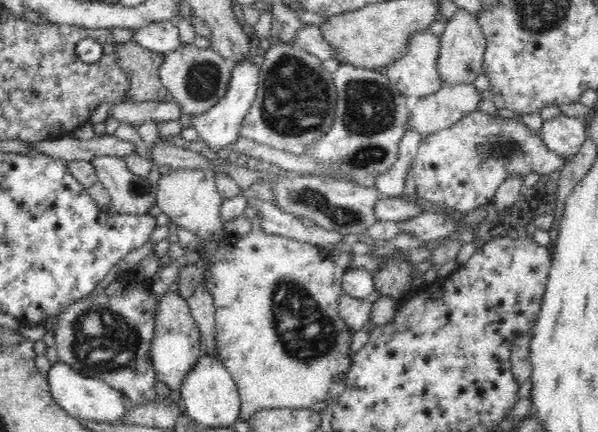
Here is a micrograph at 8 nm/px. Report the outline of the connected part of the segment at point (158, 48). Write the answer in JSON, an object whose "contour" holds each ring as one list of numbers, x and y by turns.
{"contour":[[163,21,151,23,140,27,139,30,135,30,133,40,141,47,164,55,180,49,179,36,179,29,176,23]]}

